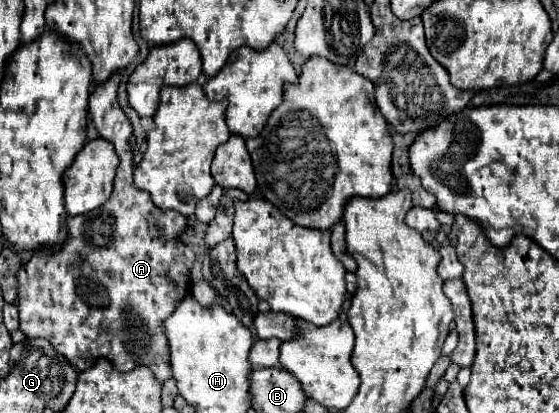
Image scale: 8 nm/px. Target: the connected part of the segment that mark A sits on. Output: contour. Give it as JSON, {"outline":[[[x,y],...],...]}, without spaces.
{"outline":[[[116,72],[112,78],[108,78],[108,82],[100,82],[100,86],[92,86],[90,90],[90,116],[96,124],[96,130],[100,132],[102,138],[106,138],[108,142],[114,144],[118,156],[120,156],[120,166],[118,166],[118,172],[116,172],[116,178],[114,178],[114,190],[112,190],[112,196],[110,200],[92,210],[92,212],[86,212],[86,214],[80,214],[80,216],[68,216],[68,238],[66,242],[58,248],[58,250],[52,250],[52,248],[40,248],[32,254],[30,262],[26,262],[20,270],[18,270],[18,310],[20,310],[20,330],[24,332],[26,338],[46,338],[52,342],[52,346],[64,354],[68,358],[68,362],[76,368],[76,370],[86,370],[88,366],[92,366],[96,362],[96,358],[104,356],[108,360],[112,360],[114,368],[116,370],[122,370],[122,372],[128,372],[132,370],[134,366],[142,364],[142,366],[148,366],[152,370],[152,374],[156,376],[158,382],[166,382],[170,378],[170,354],[168,354],[168,340],[162,332],[162,322],[174,312],[174,308],[180,304],[180,300],[190,292],[190,268],[192,268],[192,262],[194,262],[194,252],[186,250],[186,246],[180,242],[180,232],[186,228],[186,222],[188,218],[184,218],[182,214],[176,214],[176,212],[162,212],[160,208],[156,208],[150,200],[150,194],[136,188],[132,184],[132,152],[130,152],[130,146],[128,146],[128,138],[132,134],[132,126],[126,118],[126,114],[122,112],[122,108],[118,106],[118,100],[116,100],[116,90],[118,90],[118,84],[120,84],[120,72]]]}

